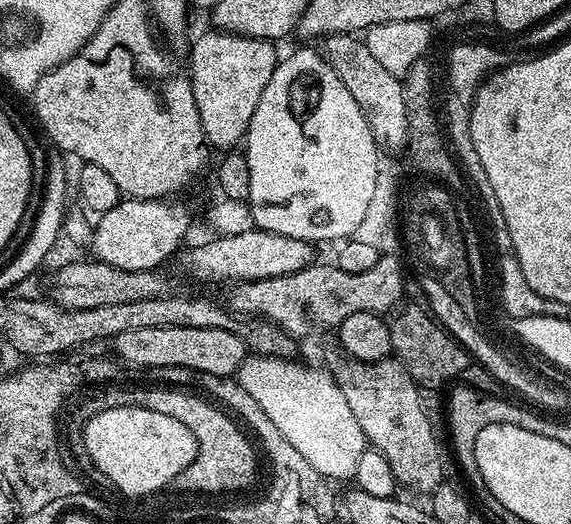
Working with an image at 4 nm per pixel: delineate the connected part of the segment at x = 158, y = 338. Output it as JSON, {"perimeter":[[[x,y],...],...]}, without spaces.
{"perimeter":[[[216,327],[215,329],[130,329],[127,333],[119,333],[115,340],[116,358],[122,364],[130,363],[133,367],[186,367],[189,371],[200,374],[217,374],[236,376],[242,361],[247,357],[247,343],[233,332],[233,329]]]}

